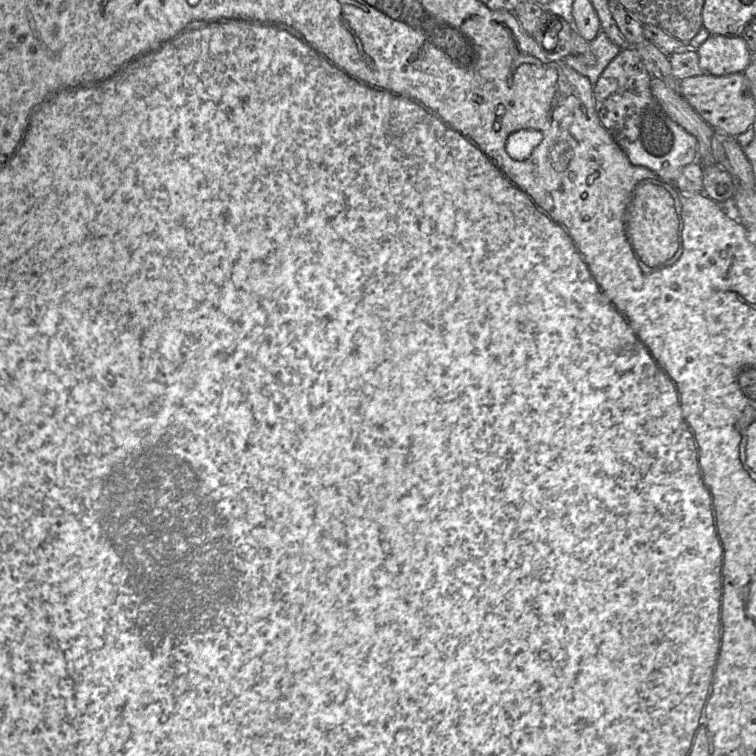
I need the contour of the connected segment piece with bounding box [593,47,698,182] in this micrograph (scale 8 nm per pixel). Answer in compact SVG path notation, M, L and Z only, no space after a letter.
M623 47L604 69L593 88L595 108L601 124L633 165L646 167L662 180L674 182L685 166L698 160L697 140L665 113L652 95L650 81L651 76L636 51L631 47Z

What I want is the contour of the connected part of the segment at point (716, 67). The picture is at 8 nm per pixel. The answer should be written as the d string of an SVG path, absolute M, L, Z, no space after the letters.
M709 35L697 48L698 61L704 74L725 76L743 73L751 52L742 37Z

